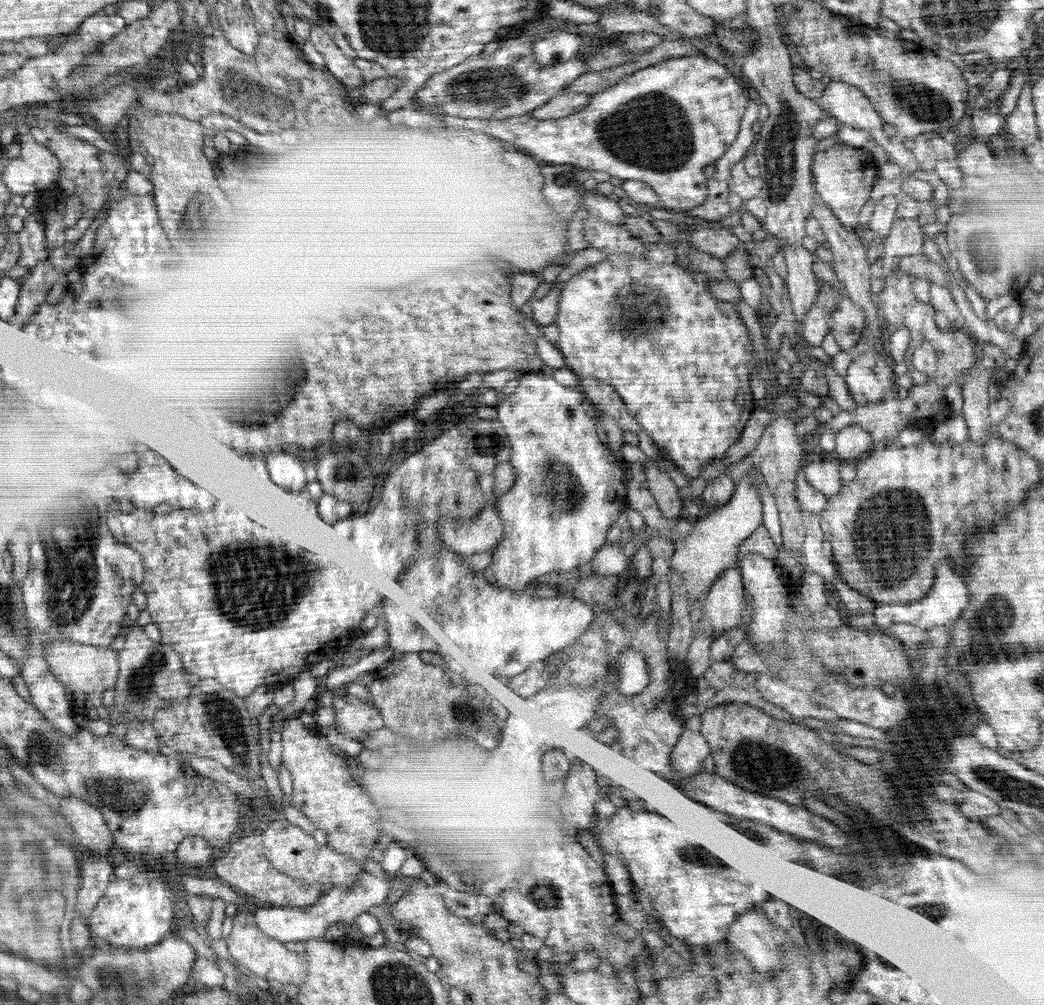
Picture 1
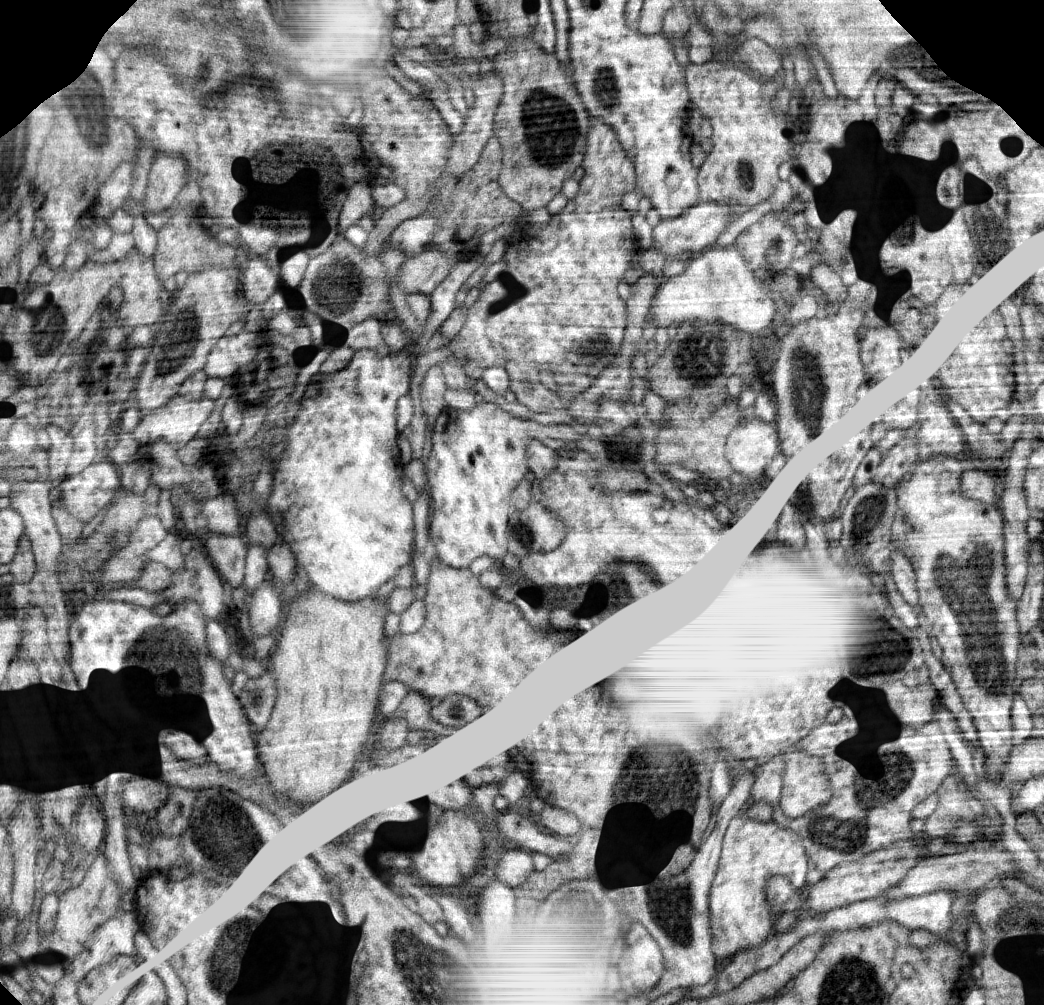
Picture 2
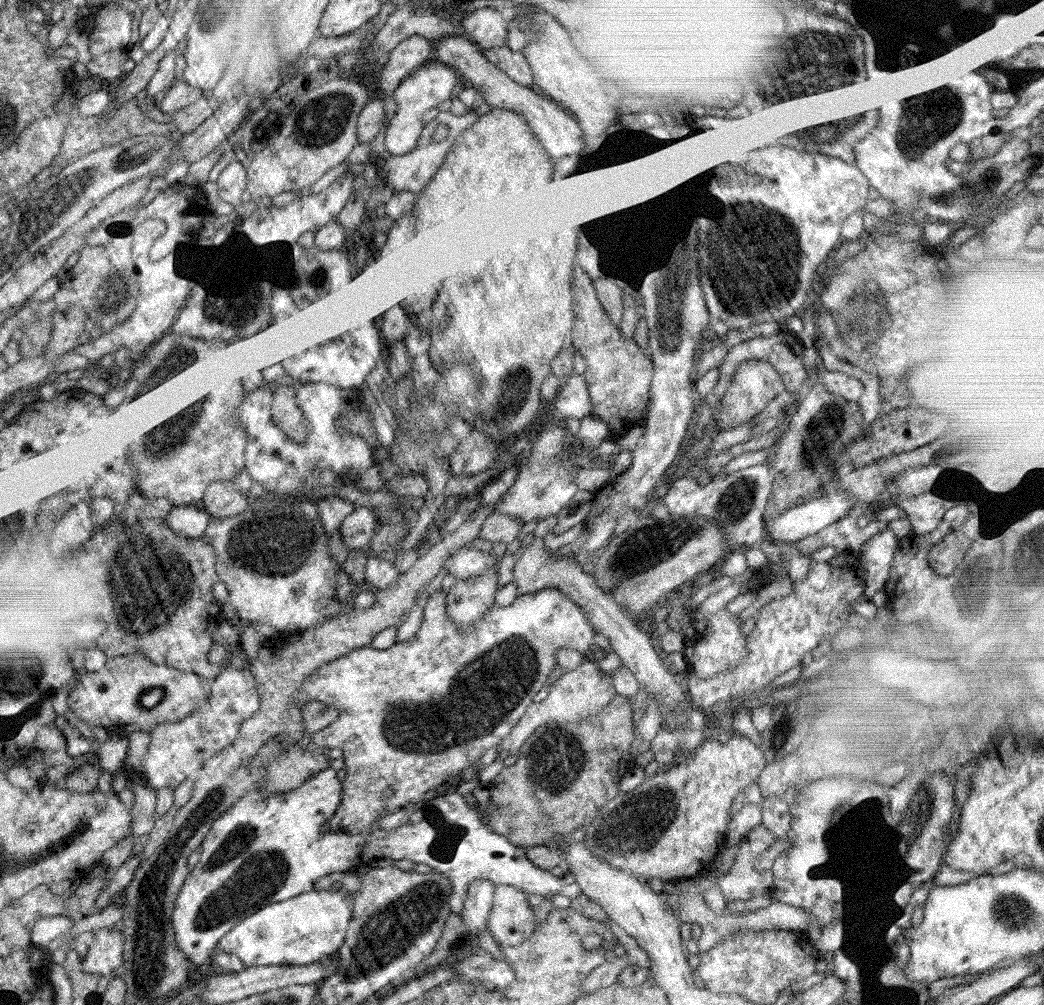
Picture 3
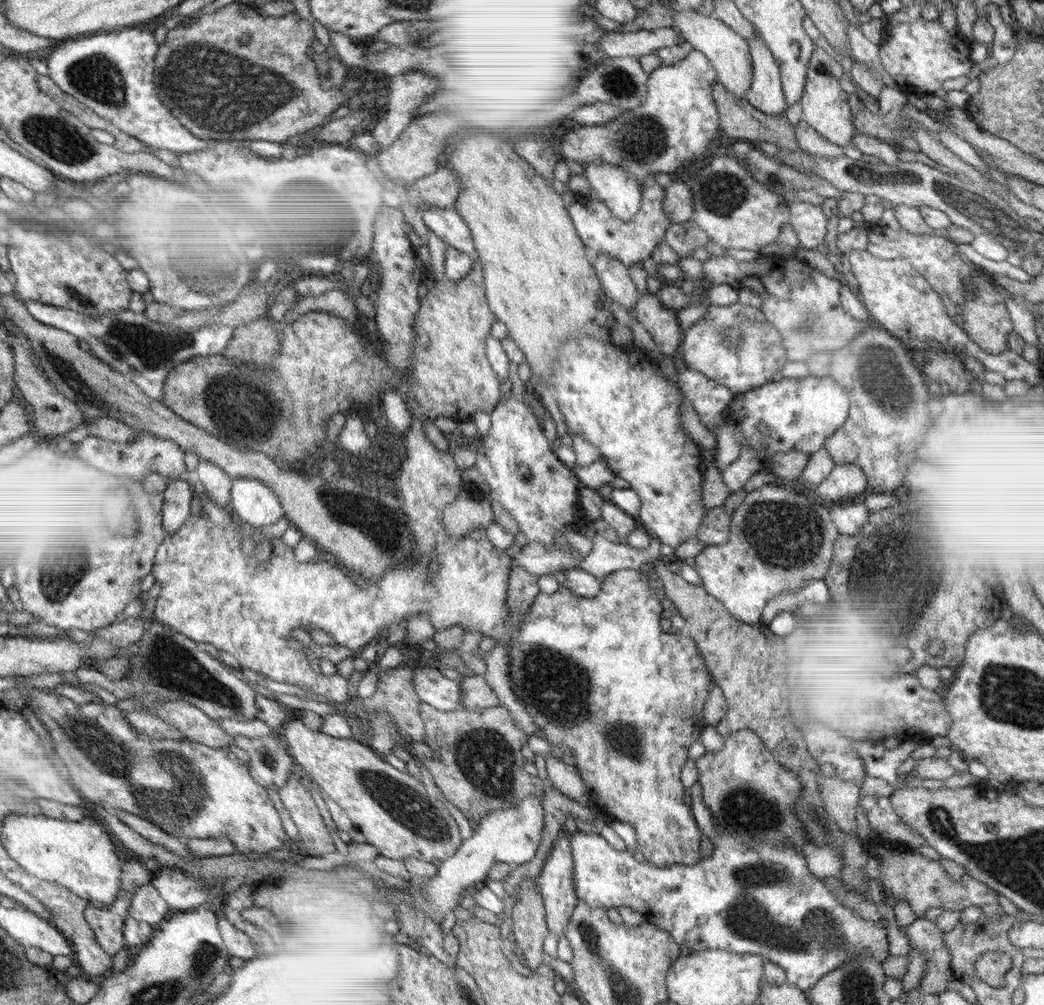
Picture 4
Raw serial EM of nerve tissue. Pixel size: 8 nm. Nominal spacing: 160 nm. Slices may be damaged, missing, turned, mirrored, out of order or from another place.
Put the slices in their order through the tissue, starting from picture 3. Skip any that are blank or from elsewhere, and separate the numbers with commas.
3, 4, 2, 1

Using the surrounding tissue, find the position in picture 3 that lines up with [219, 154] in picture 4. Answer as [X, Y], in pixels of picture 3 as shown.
[822, 180]

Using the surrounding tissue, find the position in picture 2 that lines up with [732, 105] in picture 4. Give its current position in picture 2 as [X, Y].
[56, 620]

